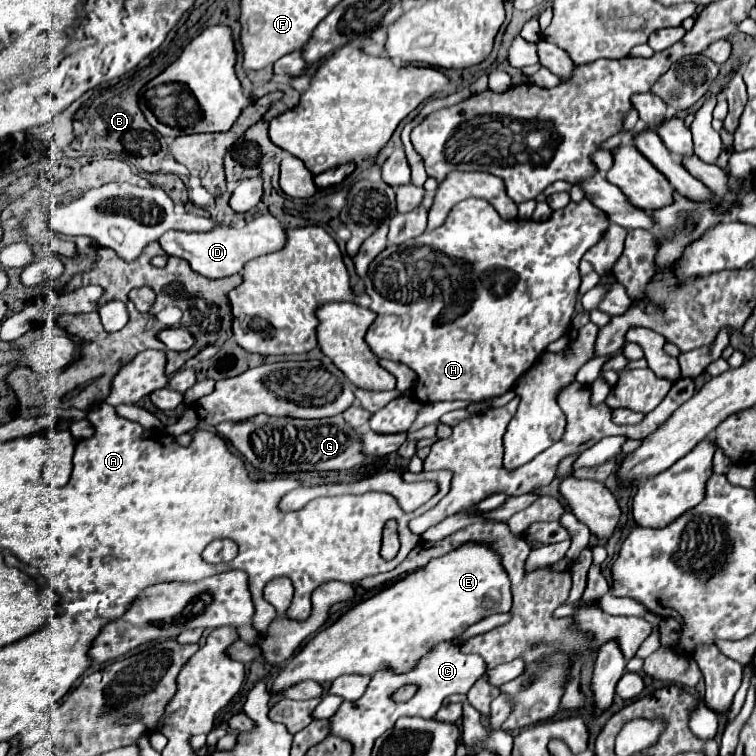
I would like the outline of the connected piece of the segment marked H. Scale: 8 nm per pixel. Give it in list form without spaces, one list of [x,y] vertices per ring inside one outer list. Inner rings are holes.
[[[583,198],[581,202],[571,200],[565,208],[553,210],[551,218],[547,218],[543,222],[523,220],[523,218],[505,220],[497,214],[497,210],[487,200],[463,200],[449,212],[443,226],[439,226],[435,230],[427,230],[425,234],[405,242],[397,250],[385,248],[371,262],[365,282],[367,282],[367,294],[372,300],[370,308],[377,313],[377,320],[369,328],[369,334],[365,340],[379,358],[403,362],[417,372],[417,384],[413,390],[413,398],[419,402],[431,404],[431,402],[439,402],[439,400],[483,400],[489,396],[503,396],[507,390],[513,388],[517,378],[533,366],[533,362],[545,352],[545,348],[569,330],[571,316],[575,310],[577,288],[581,284],[579,260],[593,244],[597,244],[597,240],[603,236],[603,232],[607,228],[609,228],[607,214],[603,210],[599,210],[595,204],[591,204],[589,198]]]

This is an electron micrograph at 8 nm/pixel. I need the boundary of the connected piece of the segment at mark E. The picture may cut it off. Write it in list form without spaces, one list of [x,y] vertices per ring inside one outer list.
[[[467,544],[461,546],[441,558],[431,560],[425,568],[407,574],[397,580],[389,588],[381,590],[373,598],[357,604],[347,614],[343,614],[335,624],[323,628],[315,638],[311,638],[295,658],[289,658],[281,674],[275,678],[271,694],[281,694],[283,690],[305,682],[315,680],[319,684],[331,684],[335,678],[343,674],[365,674],[373,676],[377,670],[393,668],[397,672],[411,670],[417,664],[417,658],[427,654],[433,646],[445,640],[455,640],[461,632],[465,632],[471,624],[497,614],[507,612],[511,608],[511,582],[507,572],[501,566],[501,560],[493,550],[483,544]]]

